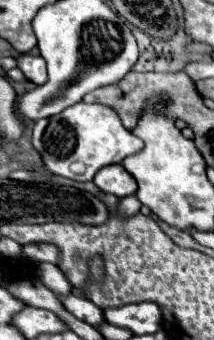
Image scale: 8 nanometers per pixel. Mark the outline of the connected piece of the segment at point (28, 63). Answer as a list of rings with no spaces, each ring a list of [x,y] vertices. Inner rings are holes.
[[[20,55],[16,59],[16,67],[24,73],[26,81],[34,83],[34,85],[42,85],[46,83],[46,63],[42,57],[34,57],[34,55]]]

